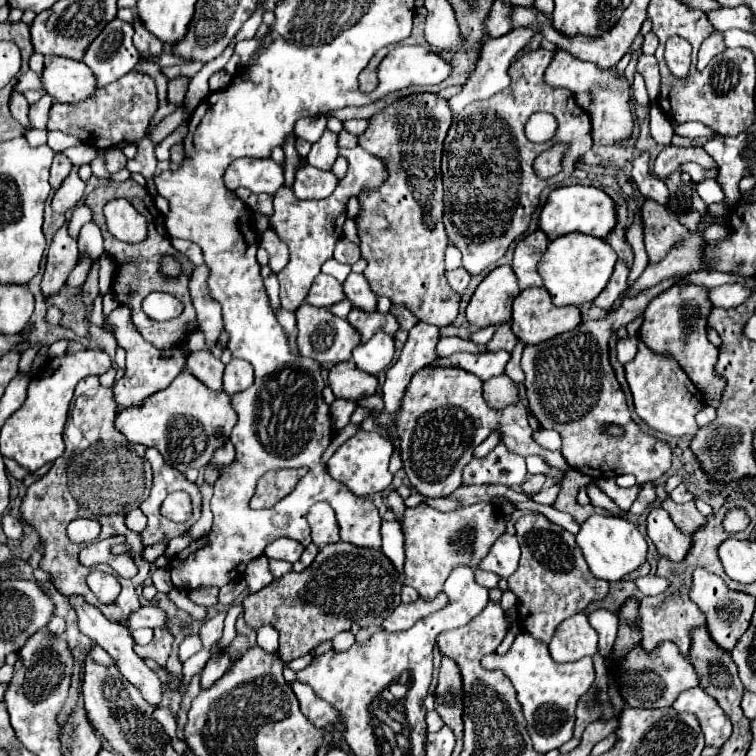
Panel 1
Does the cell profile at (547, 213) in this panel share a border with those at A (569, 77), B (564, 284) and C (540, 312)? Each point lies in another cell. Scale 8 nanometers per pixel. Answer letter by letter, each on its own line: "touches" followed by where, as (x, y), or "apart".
A: apart
B: touches (579, 232)
C: apart

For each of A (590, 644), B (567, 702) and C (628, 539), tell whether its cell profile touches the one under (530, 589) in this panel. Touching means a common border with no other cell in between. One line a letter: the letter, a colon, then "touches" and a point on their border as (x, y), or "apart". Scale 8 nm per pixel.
A: touches (559, 623)
B: touches (534, 637)
C: touches (587, 562)

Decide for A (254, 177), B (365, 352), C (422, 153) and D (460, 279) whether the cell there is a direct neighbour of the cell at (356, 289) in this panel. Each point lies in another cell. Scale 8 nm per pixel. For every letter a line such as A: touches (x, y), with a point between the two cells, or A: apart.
A: apart
B: apart
C: touches (369, 285)
D: apart

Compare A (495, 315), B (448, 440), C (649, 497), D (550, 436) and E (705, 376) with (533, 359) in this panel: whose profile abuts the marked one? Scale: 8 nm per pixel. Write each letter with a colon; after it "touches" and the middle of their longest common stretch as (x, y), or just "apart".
A: apart
B: touches (565, 459)
C: touches (649, 481)
D: touches (558, 434)
E: touches (657, 296)

